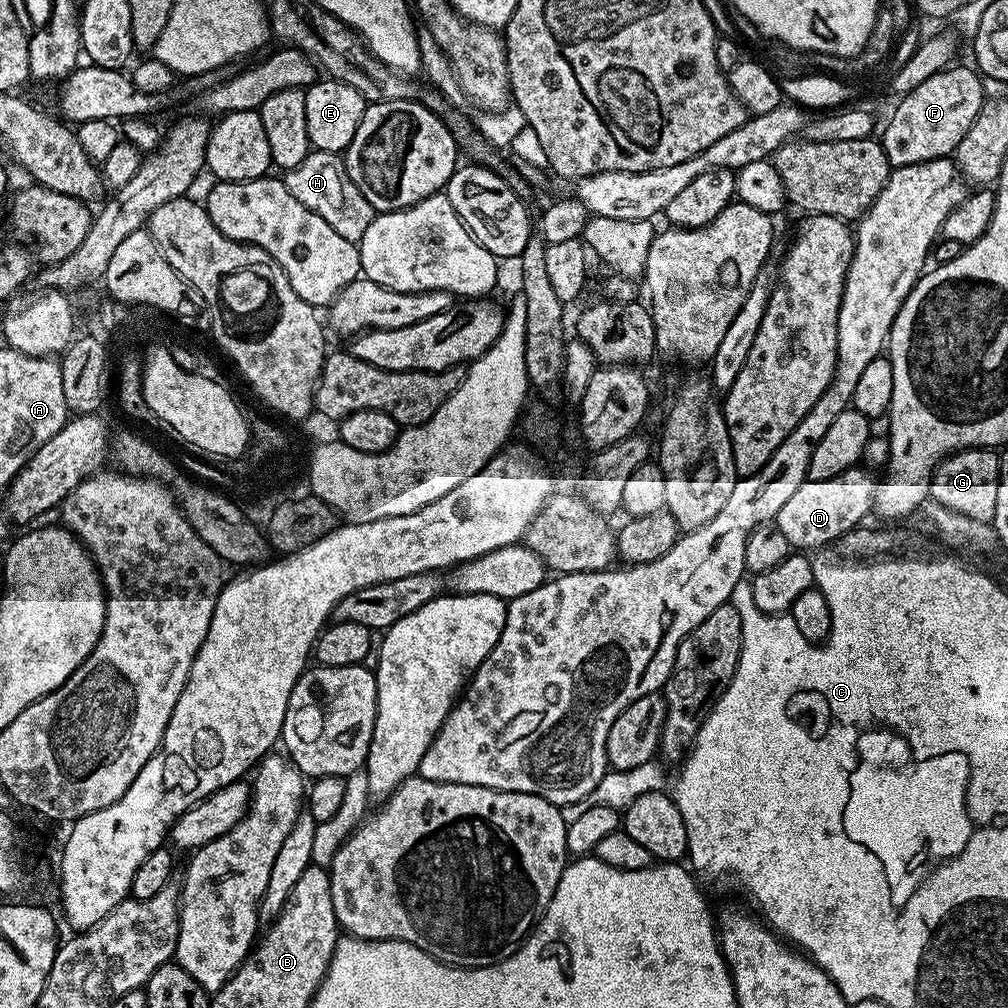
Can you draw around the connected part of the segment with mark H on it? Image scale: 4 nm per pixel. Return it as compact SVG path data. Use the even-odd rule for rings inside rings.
M311 151L298 166L287 169L282 179L286 190L306 206L306 210L314 210L318 218L324 219L337 234L342 234L351 244L359 245L362 234L370 230L370 222L374 222L378 215L374 206L366 202L366 194L354 186L348 168L344 165L343 155L335 152Z

